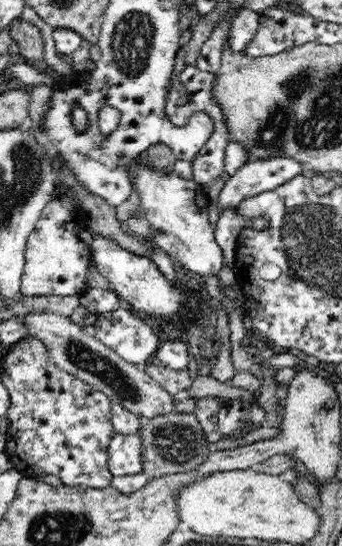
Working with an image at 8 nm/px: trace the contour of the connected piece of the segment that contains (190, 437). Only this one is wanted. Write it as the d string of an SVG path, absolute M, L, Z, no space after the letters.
M174 412L143 420L140 437L142 437L143 472L154 477L196 470L210 455L208 449L210 442L195 413Z

